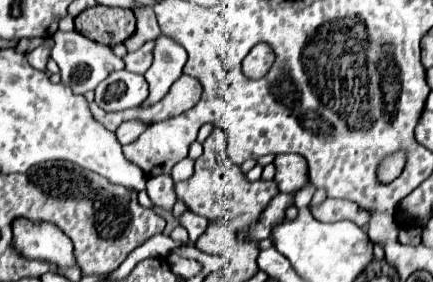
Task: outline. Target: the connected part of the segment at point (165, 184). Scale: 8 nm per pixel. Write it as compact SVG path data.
M157 175L147 181L147 193L151 201L163 209L173 209L177 195L175 195L175 181L171 175Z

